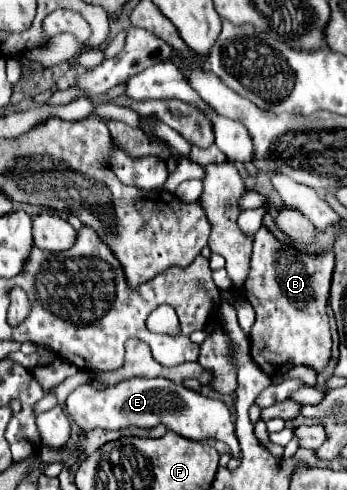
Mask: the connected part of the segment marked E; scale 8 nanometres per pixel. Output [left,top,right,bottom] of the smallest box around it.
[65,377,241,457]

